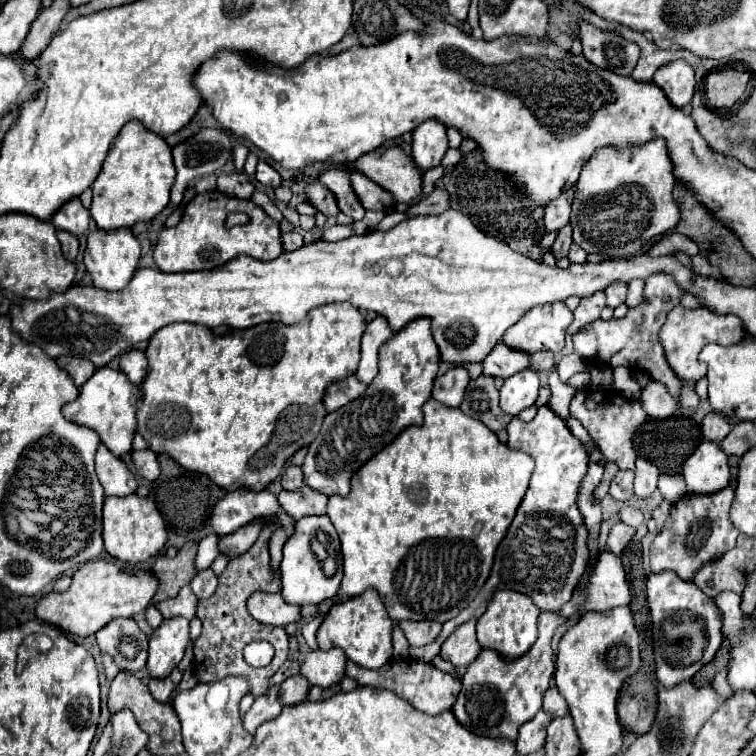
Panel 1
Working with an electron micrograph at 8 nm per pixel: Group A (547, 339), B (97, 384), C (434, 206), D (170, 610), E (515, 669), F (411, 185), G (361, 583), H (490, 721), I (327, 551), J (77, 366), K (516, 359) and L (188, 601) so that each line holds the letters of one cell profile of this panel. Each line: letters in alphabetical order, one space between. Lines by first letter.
A
B
C
D L
E H
F
G
I
J
K

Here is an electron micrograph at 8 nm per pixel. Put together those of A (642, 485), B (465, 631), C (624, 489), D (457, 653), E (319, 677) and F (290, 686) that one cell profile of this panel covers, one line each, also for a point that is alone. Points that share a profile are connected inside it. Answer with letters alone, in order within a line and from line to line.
A
B D
C
E
F

